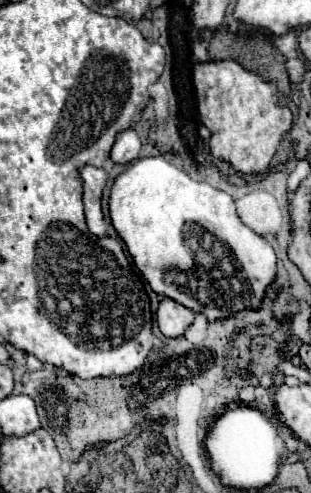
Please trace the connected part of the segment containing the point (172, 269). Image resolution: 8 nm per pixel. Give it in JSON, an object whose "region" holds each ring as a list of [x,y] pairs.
{"region":[[[162,156],[130,162],[128,168],[116,176],[108,208],[112,226],[124,240],[134,264],[148,280],[150,288],[194,312],[202,312],[208,320],[228,318],[244,308],[258,308],[266,286],[276,276],[276,254],[270,242],[242,224],[232,196],[206,182],[190,178],[184,170],[176,168]]]}

